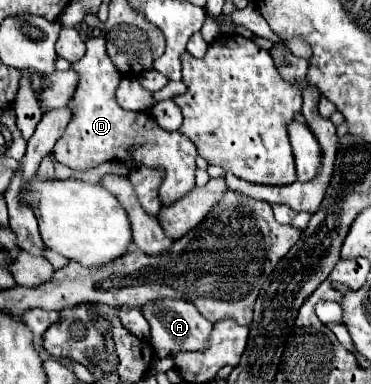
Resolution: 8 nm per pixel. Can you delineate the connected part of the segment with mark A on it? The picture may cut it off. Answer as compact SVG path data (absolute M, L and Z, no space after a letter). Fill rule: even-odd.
M182 298L156 300L156 302L146 304L142 308L142 314L144 314L144 318L148 320L148 324L152 328L150 342L152 342L154 350L160 358L176 354L176 352L192 352L192 350L208 348L212 322L208 322L204 316L200 316L200 312L196 310L196 306L192 306L192 302L182 300Z

